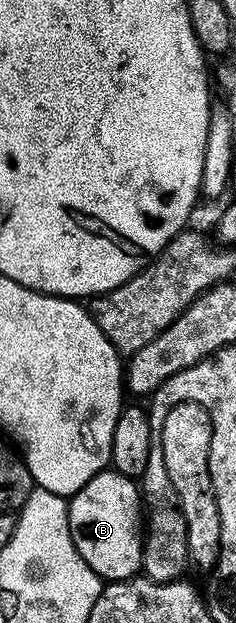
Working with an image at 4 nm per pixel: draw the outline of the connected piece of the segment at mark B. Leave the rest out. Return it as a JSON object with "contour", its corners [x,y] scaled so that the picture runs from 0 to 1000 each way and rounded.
{"contour":[[[470,751],[441,754],[301,795],[284,814],[314,880],[419,928],[445,936],[525,934],[597,920],[619,838],[602,830],[602,787],[564,769]]]}

